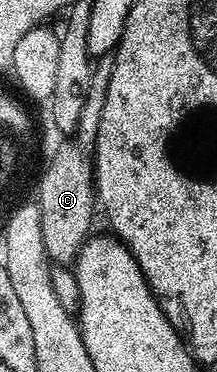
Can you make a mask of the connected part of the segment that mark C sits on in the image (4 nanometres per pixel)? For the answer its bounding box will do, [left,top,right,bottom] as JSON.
[35,57,112,267]

